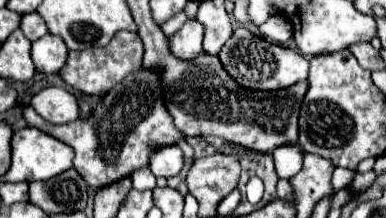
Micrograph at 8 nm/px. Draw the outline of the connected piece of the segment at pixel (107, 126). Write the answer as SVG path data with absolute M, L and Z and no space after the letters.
M139 70L135 78L127 78L127 82L121 82L119 86L115 86L107 96L103 96L101 104L97 104L97 108L89 118L79 118L75 122L55 126L45 122L33 110L33 106L23 106L23 118L29 126L39 128L55 136L57 140L69 144L75 150L73 168L95 190L123 176L129 176L135 168L145 166L149 158L149 150L153 146L175 144L179 138L183 138L175 130L175 126L171 126L171 116L163 106L157 74L147 70Z

